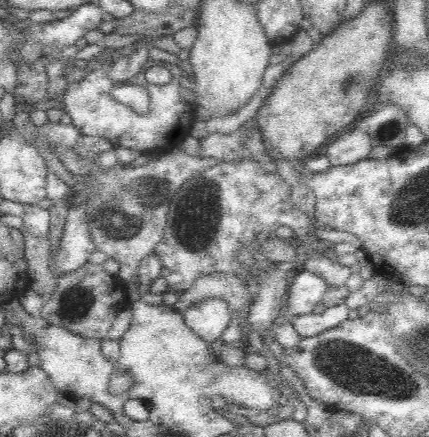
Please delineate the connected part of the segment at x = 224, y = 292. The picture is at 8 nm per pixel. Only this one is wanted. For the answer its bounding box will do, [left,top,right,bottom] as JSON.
[173,273,253,314]

